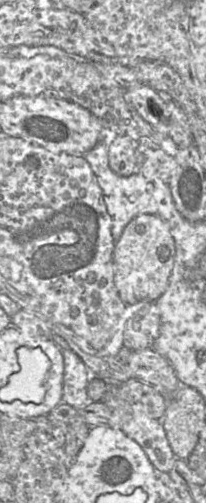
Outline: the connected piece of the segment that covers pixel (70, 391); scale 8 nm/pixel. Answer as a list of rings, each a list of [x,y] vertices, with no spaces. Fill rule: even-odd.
[[[70,349],[62,350],[64,360],[62,402],[47,414],[51,422],[70,424],[74,420],[83,420],[89,426],[107,424],[111,416],[110,407],[103,401],[90,401],[87,385],[91,379],[91,372],[82,359]]]

